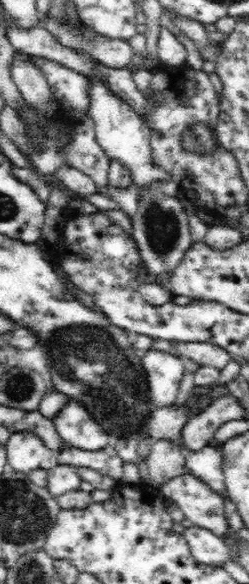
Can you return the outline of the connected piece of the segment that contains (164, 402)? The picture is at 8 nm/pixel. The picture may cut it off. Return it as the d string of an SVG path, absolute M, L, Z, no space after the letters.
M149 349L143 353L141 364L147 375L149 405L153 409L171 406L186 372L181 357Z

